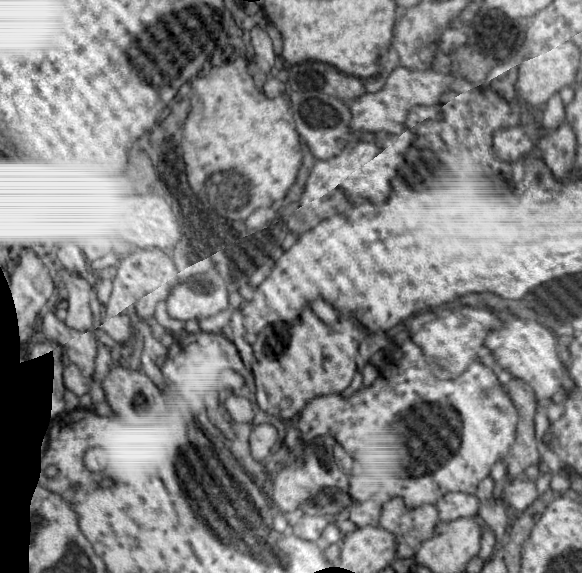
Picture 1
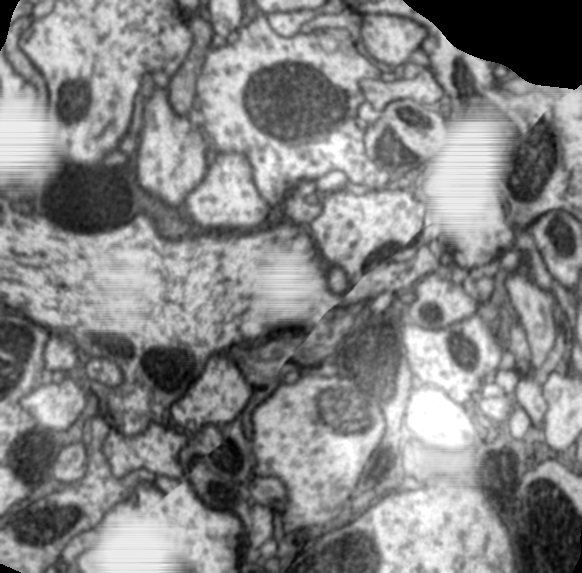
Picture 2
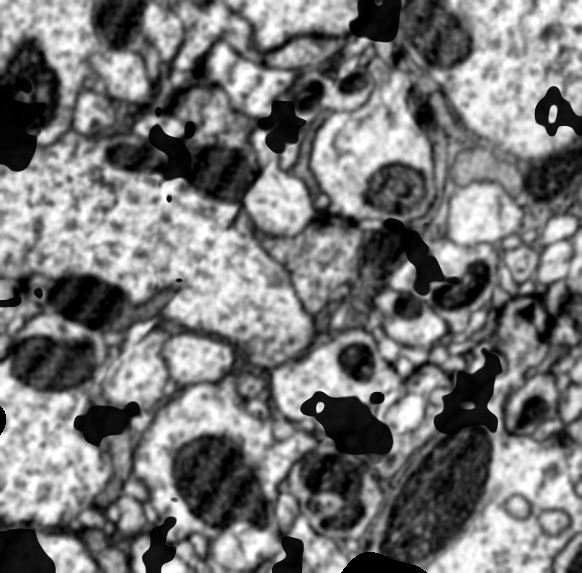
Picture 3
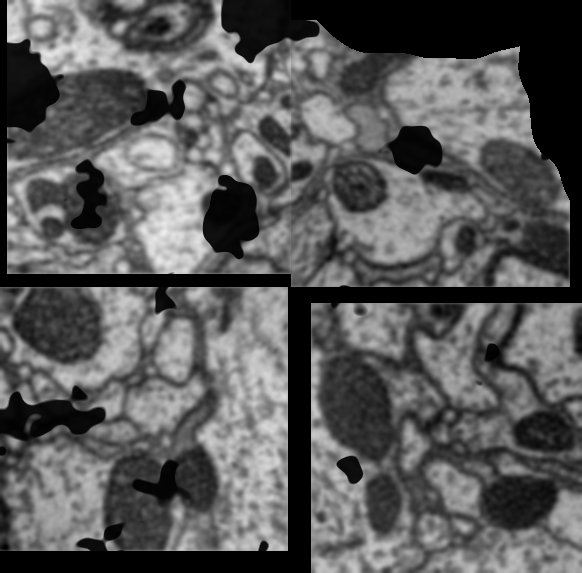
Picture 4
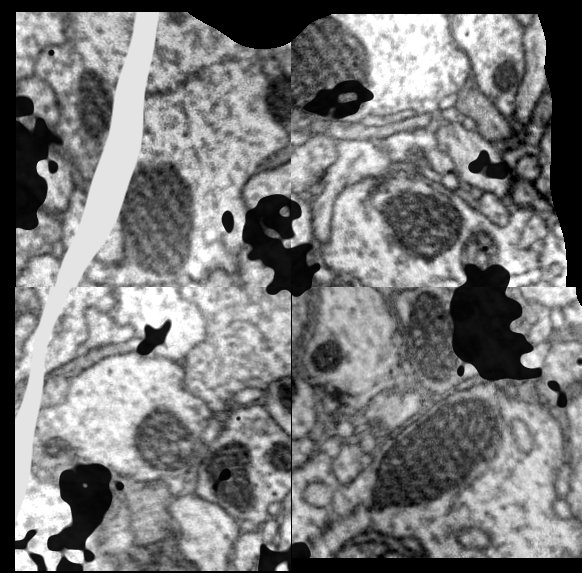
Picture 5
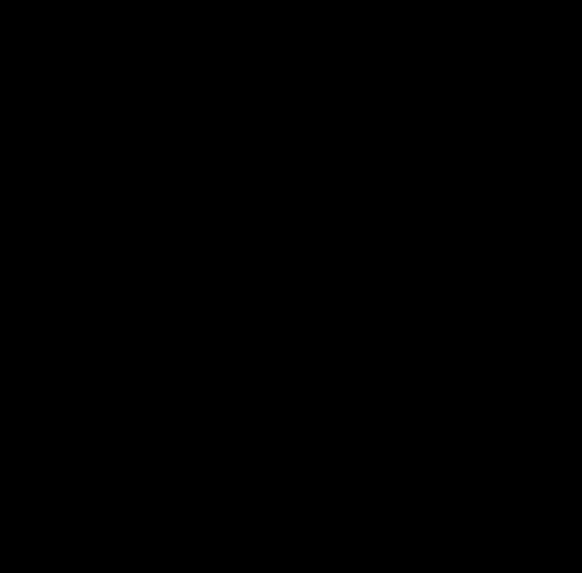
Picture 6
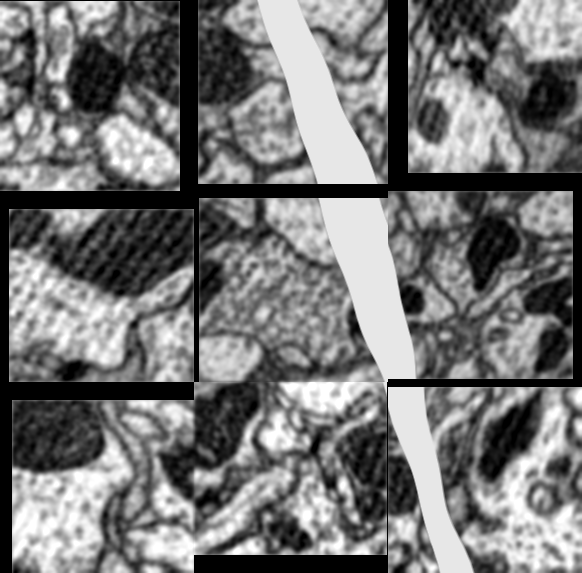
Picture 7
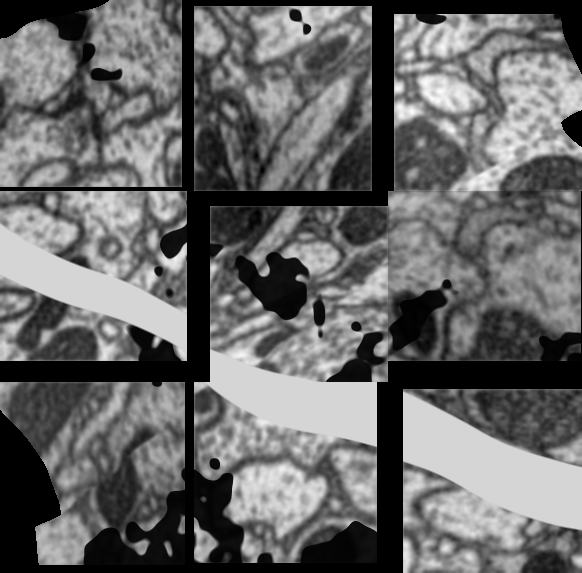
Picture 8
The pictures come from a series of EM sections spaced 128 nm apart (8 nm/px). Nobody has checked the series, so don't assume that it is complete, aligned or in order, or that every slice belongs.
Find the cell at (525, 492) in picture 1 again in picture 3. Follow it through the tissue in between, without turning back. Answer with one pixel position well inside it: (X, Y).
(132, 517)

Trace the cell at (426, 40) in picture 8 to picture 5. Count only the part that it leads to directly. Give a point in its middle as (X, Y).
(493, 39)

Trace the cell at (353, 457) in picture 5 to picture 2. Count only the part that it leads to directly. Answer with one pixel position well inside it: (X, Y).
(535, 307)

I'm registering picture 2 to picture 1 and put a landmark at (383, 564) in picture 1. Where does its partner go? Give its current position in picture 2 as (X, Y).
(373, 13)

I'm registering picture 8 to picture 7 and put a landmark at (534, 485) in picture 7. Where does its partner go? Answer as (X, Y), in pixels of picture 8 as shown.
(83, 179)

